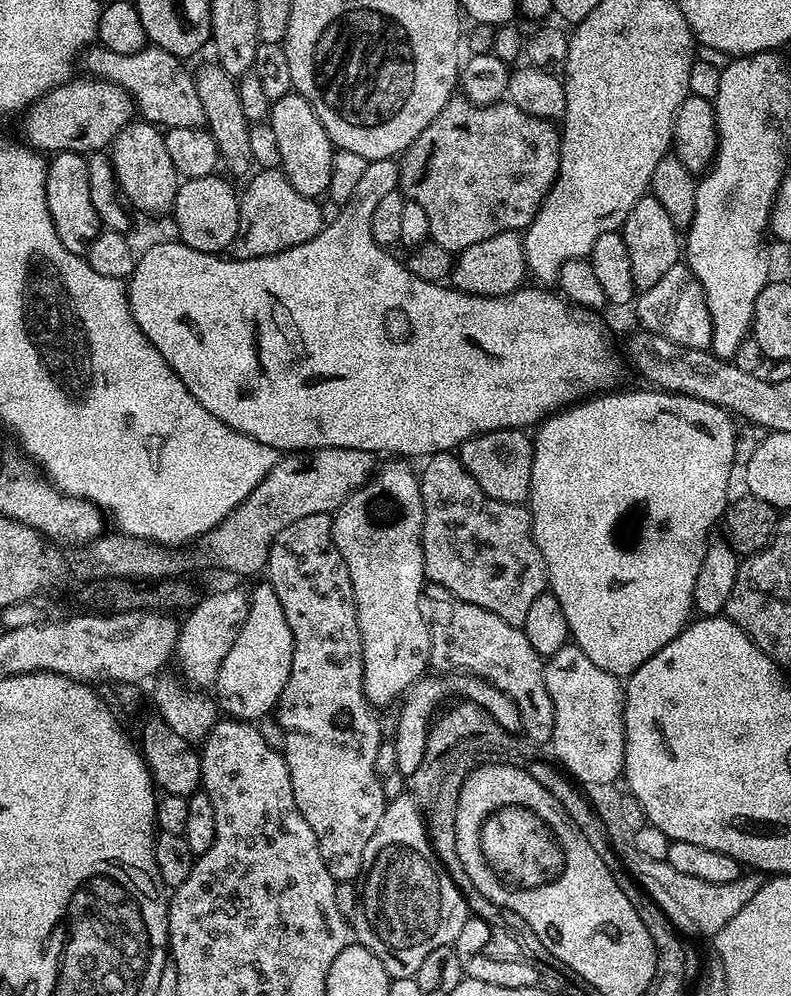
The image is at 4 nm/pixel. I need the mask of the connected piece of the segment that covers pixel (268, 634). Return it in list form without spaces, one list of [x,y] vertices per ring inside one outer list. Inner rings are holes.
[[[261,582],[256,589],[251,589],[248,600],[246,620],[217,672],[214,699],[225,717],[259,722],[279,704],[282,690],[290,678],[292,635],[282,602],[278,602],[278,594],[274,594],[271,584]]]

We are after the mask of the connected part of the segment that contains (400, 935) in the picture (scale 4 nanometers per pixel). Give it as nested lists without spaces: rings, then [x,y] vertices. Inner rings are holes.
[[[403,794],[385,803],[382,822],[378,822],[374,838],[370,838],[366,845],[363,880],[364,885],[361,883],[358,888],[358,911],[351,917],[350,924],[354,929],[355,939],[379,958],[392,980],[415,977],[422,961],[432,951],[438,950],[438,946],[455,945],[458,934],[462,934],[462,926],[466,926],[470,915],[468,904],[444,869],[444,863],[436,857],[436,851],[428,840],[425,817],[411,795]]]

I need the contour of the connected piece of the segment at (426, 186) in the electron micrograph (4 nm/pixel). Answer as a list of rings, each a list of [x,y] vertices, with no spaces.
[[[456,94],[399,157],[398,188],[426,210],[431,243],[459,254],[474,246],[474,242],[486,242],[486,238],[494,238],[499,232],[527,229],[559,177],[560,138],[551,119],[531,116],[511,102],[479,105]]]

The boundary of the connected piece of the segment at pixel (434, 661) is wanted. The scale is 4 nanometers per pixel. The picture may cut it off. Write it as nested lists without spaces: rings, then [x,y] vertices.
[[[434,583],[427,585],[426,604],[430,609],[432,633],[431,667],[437,668],[435,671],[440,674],[479,676],[502,690],[520,711],[523,735],[533,745],[551,745],[556,713],[554,702],[550,702],[550,690],[546,690],[544,660],[538,650],[530,646],[524,629],[502,622],[498,614],[490,614],[490,610],[482,610],[482,606],[474,606],[474,602],[466,602]]]

